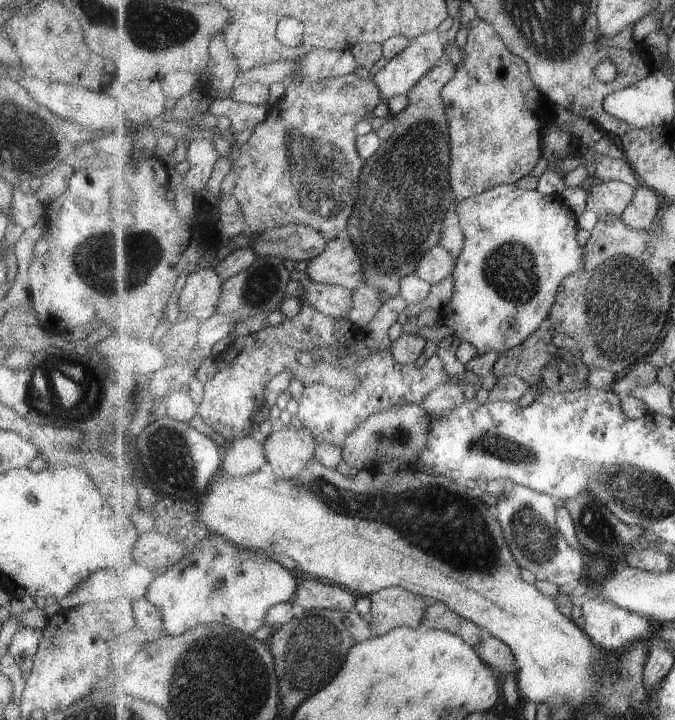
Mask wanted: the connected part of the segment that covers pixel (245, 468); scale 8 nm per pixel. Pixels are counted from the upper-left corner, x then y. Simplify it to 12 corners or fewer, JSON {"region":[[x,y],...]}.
{"region":[[249,435],[230,442],[221,471],[243,477],[267,464],[265,448]]}

